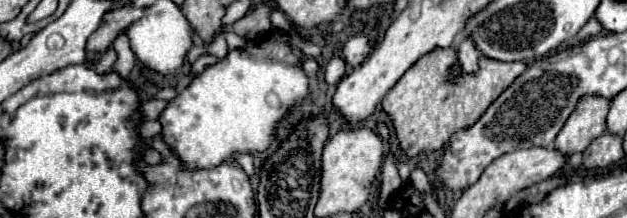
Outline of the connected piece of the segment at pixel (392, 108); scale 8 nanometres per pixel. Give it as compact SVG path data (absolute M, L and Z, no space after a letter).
M435 49L421 57L383 97L381 107L393 123L395 135L399 139L399 149L407 157L415 157L423 151L439 151L449 143L449 137L461 129L473 125L481 113L525 71L525 63L503 63L481 57L481 71L477 75L463 73L457 81L449 81L449 67L457 59L455 51Z

